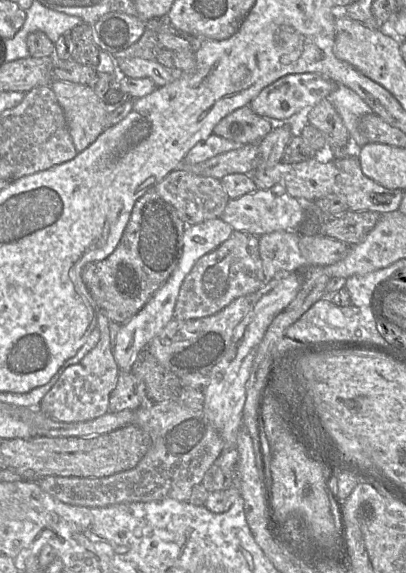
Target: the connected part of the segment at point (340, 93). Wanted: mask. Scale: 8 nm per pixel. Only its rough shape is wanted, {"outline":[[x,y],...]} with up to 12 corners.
{"outline":[[342,84],[327,98],[348,130],[351,149],[367,144],[360,119],[372,113]]}

